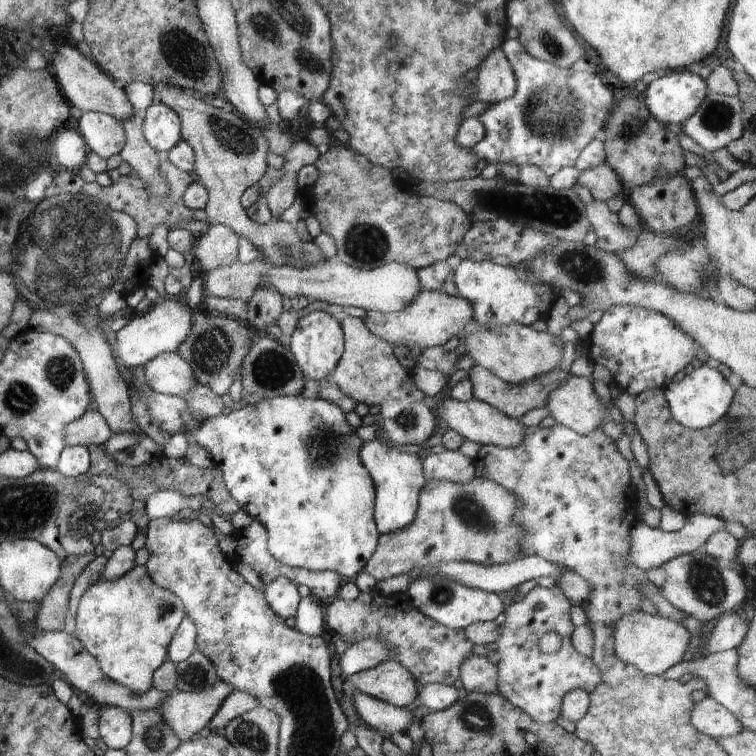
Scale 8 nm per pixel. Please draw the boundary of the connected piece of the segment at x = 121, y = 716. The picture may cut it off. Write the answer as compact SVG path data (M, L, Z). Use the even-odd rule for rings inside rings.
M118 707L101 708L99 734L110 749L125 749L132 740L131 728L132 721L129 712Z

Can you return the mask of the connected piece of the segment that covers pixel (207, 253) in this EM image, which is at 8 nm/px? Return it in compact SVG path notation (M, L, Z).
M210 225L205 234L197 235L194 250L202 274L238 261L238 239L239 236L224 225Z

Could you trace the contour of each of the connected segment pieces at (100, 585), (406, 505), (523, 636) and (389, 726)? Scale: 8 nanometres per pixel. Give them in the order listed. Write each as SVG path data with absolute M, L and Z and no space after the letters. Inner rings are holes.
M138 565L120 578L101 578L84 592L77 608L74 634L83 647L96 657L101 671L110 680L133 693L142 693L152 687L153 672L167 659L168 645L185 616L181 600L173 592L158 586L144 565Z
M375 436L360 447L359 457L375 486L374 522L380 535L399 531L414 520L418 510L419 494L427 483L423 473L421 454L408 453L397 447L388 447Z
M540 585L535 586L526 596L511 599L506 607L506 620L500 626L500 636L490 644L487 644L487 659L497 666L498 682L496 692L509 700L516 708L521 708L528 716L541 723L557 721L561 716L561 702L563 696L572 689L581 688L587 693L593 691L601 681L602 675L591 657L582 656L572 644L572 631L575 629L570 620L570 610L573 604L563 593L563 590L555 586L547 589ZM547 632L555 632L561 636L561 645L556 652L546 654L539 647L539 640Z
M358 690L352 698L356 712L360 714L363 722L386 738L390 738L395 732L407 732L416 720L422 720L420 713L388 704Z

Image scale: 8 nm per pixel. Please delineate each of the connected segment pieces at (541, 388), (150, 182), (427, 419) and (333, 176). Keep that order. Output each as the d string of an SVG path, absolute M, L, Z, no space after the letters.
M474 365L468 373L468 378L473 386L474 399L481 400L482 402L493 406L496 410L503 412L511 419L518 420L520 420L528 410L547 406L547 400L550 393L563 385L570 376L572 376L571 372L563 371L562 369L554 369L549 373L538 375L521 385L517 385L503 381L494 373L491 373L487 368L480 365Z
M134 111L131 118L123 120L125 145L119 155L138 171L139 177L147 184L149 194L162 198L168 190L166 181L158 173L159 159L156 151L143 135L143 114Z
M346 316L344 318L344 321L341 322L341 329L343 332L343 339L345 344L345 349L343 350L342 356L340 357L340 360L338 361L338 364L336 365L336 368L333 370L333 373L331 374L331 380L336 386L342 390L342 392L349 396L353 401L358 403L364 403L367 404L369 407L371 406L380 406L380 413L384 417L384 425L382 427L382 430L384 431L384 434L389 436L389 439L395 444L418 444L418 446L421 446L424 449L424 445L426 444L427 440L436 433L438 426L438 418L436 415L436 412L426 406L422 400L424 400L425 394L413 383L411 372L407 369L405 369L402 365L400 365L400 362L398 359L396 359L396 356L394 355L394 351L392 351L392 345L385 340L382 340L379 336L376 336L375 334L372 334L368 330L368 327L366 326L364 320L362 320L359 317L348 317Z
M340 142L330 145L328 151L314 161L314 165L319 172L318 180L303 194L311 201L321 231L334 238L336 259L351 267L375 269L395 262L418 270L448 260L455 254L457 246L472 226L472 220L457 204L434 197L413 195L411 190L400 190L391 170L372 164L364 155Z

